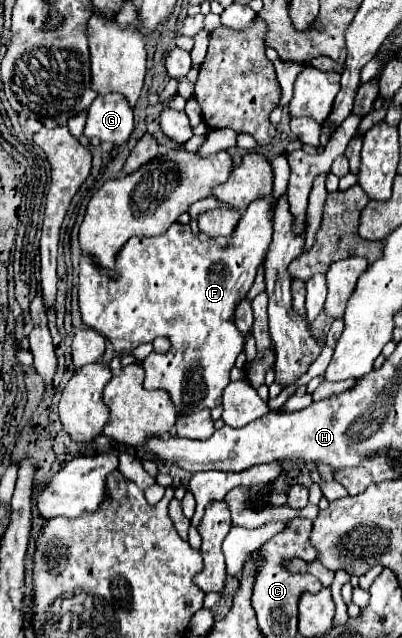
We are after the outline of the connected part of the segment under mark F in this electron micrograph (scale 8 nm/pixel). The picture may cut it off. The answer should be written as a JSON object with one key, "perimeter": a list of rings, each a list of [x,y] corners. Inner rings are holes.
{"perimeter":[[[268,195],[242,213],[234,233],[224,243],[222,237],[194,235],[190,225],[180,223],[170,225],[156,237],[132,237],[118,253],[116,279],[106,279],[106,273],[82,255],[78,287],[82,319],[104,335],[116,351],[124,353],[142,343],[152,343],[156,337],[168,337],[172,343],[168,353],[150,353],[144,359],[144,389],[166,391],[178,411],[186,407],[212,409],[222,403],[222,391],[230,383],[230,369],[244,347],[244,335],[236,329],[234,311],[252,287],[270,239],[272,211]]]}

